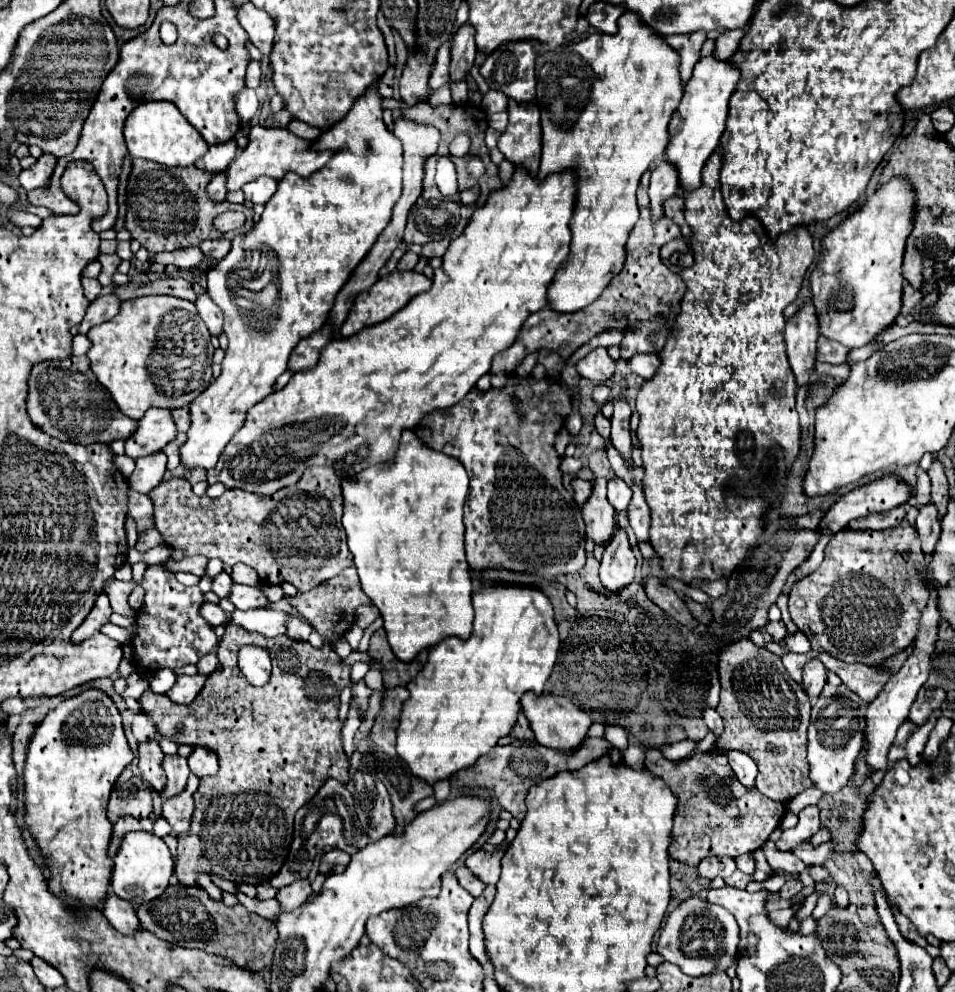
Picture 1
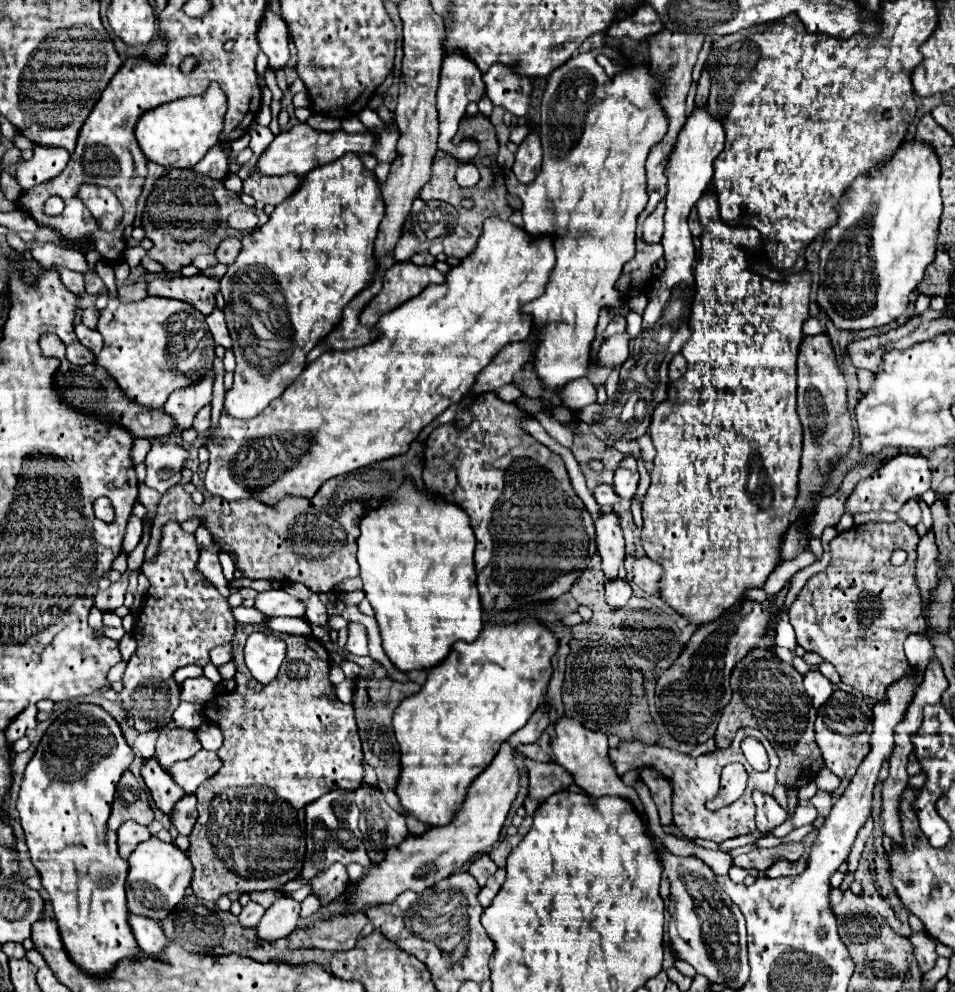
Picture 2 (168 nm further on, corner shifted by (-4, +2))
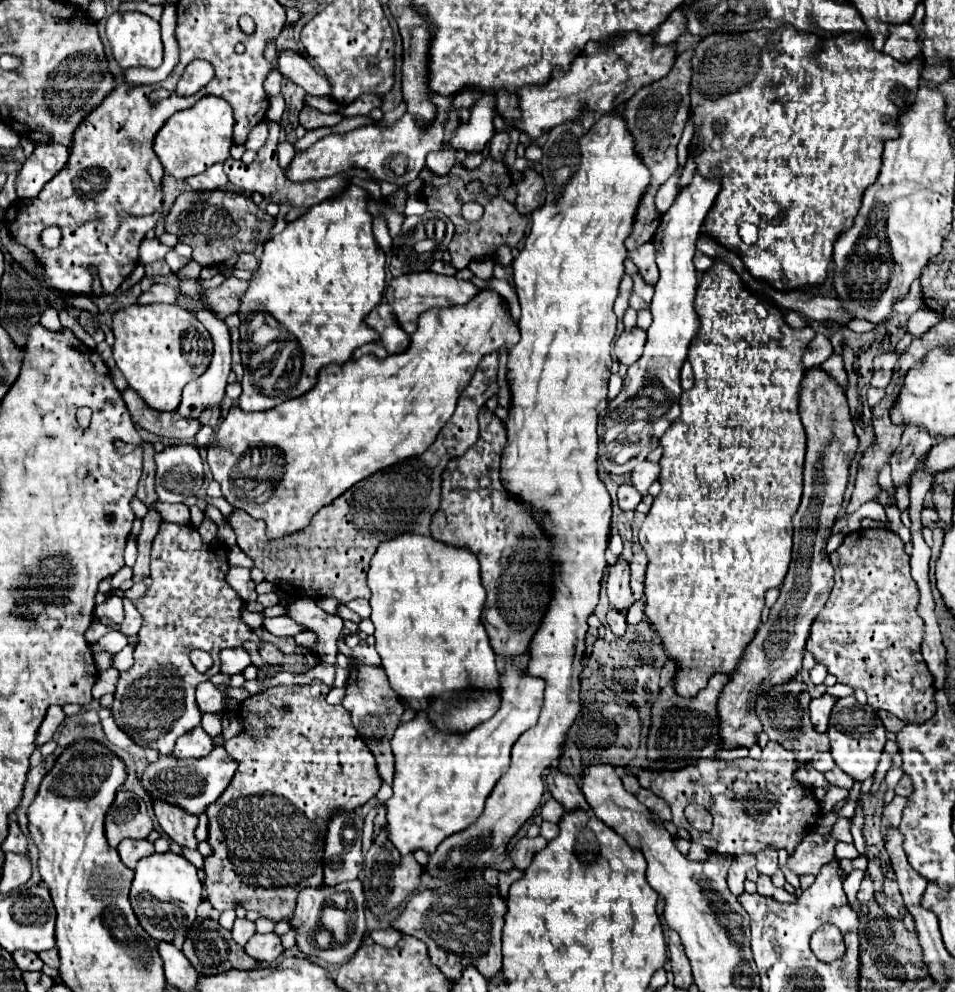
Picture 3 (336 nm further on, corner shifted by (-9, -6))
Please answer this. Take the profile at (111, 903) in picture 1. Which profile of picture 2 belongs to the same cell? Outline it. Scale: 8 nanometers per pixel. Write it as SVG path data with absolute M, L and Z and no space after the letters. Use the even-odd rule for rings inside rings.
M130 916L132 932L138 940L138 946L144 950L146 956L156 956L164 946L168 946L168 938L164 936L158 922L144 918L144 916Z

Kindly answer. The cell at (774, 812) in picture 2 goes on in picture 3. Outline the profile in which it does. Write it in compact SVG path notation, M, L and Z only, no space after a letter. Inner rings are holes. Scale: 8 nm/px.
M767 848L767 850L761 850L757 854L757 870L761 874L767 874L767 876L773 876L777 872L777 852L775 848Z

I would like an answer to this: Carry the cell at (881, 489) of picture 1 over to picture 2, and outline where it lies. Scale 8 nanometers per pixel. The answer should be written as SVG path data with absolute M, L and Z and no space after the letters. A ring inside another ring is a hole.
M898 454L890 460L886 460L874 474L868 478L862 478L852 496L848 498L846 510L856 514L856 512L870 512L870 510L890 510L898 512L910 498L916 498L930 490L932 482L932 468L928 464L928 458L922 454Z

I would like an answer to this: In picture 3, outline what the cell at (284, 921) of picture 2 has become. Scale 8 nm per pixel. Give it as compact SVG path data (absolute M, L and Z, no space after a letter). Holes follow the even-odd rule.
M275 932L269 934L255 934L251 940L245 944L245 952L259 962L275 962L285 950L281 946L281 936Z

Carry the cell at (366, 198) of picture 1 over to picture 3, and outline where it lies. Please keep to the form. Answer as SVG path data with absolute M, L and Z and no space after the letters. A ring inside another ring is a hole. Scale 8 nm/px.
M349 184L347 186L347 190L345 192L341 192L341 194L337 194L337 196L333 196L333 198L327 198L325 202L319 202L319 204L315 204L315 206L311 206L309 210L307 210L307 214L303 214L303 216L299 216L297 220L293 220L293 222L289 222L287 224L287 228L281 232L281 234L277 234L277 236L273 236L269 242L265 242L265 246L263 246L263 254L261 254L261 258L259 258L259 266L257 266L257 272L253 274L253 278L249 280L249 288L247 288L247 292L243 294L243 298L241 298L241 312L243 314L247 314L247 312L255 312L255 310L263 310L263 312L269 312L275 320L279 320L299 342L301 342L301 352L303 352L303 370L301 370L301 378L299 378L299 382L297 382L297 386L289 392L289 396L281 396L281 398L273 398L273 396L267 396L267 394L263 394L263 392L255 392L253 396L247 396L247 392L243 392L243 396L239 398L239 406L241 406L241 410L245 410L245 412L259 412L259 410L267 410L267 408L273 408L273 406L277 406L279 402L283 402L283 400L287 400L287 398L295 398L295 396L301 396L301 394L305 394L307 390L311 390L313 388L313 384L315 384L315 378L317 378L317 372L323 368L323 366L327 366L327 364L343 364L343 362L347 362L349 358L351 358L351 354L353 354L353 350L355 348L359 348L359 346L363 346L363 344L367 344L367 342L375 342L377 340L377 332L373 332L371 328L367 328L365 324L363 324L363 318L381 302L381 296L383 296L383 290L385 290L385 274L387 274L387 256L385 256L385 252L377 246L377 242L375 242L375 236L373 236L373 216L369 214L369 194L367 194L367 190L363 190L361 186L357 186L357 184Z

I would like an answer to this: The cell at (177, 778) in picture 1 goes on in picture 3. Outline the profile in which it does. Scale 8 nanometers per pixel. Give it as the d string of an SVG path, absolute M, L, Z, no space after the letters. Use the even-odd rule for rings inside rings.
M193 728L189 730L189 734L183 734L181 738L177 738L175 750L173 750L173 758L203 758L213 750L213 742L211 736L201 728Z

